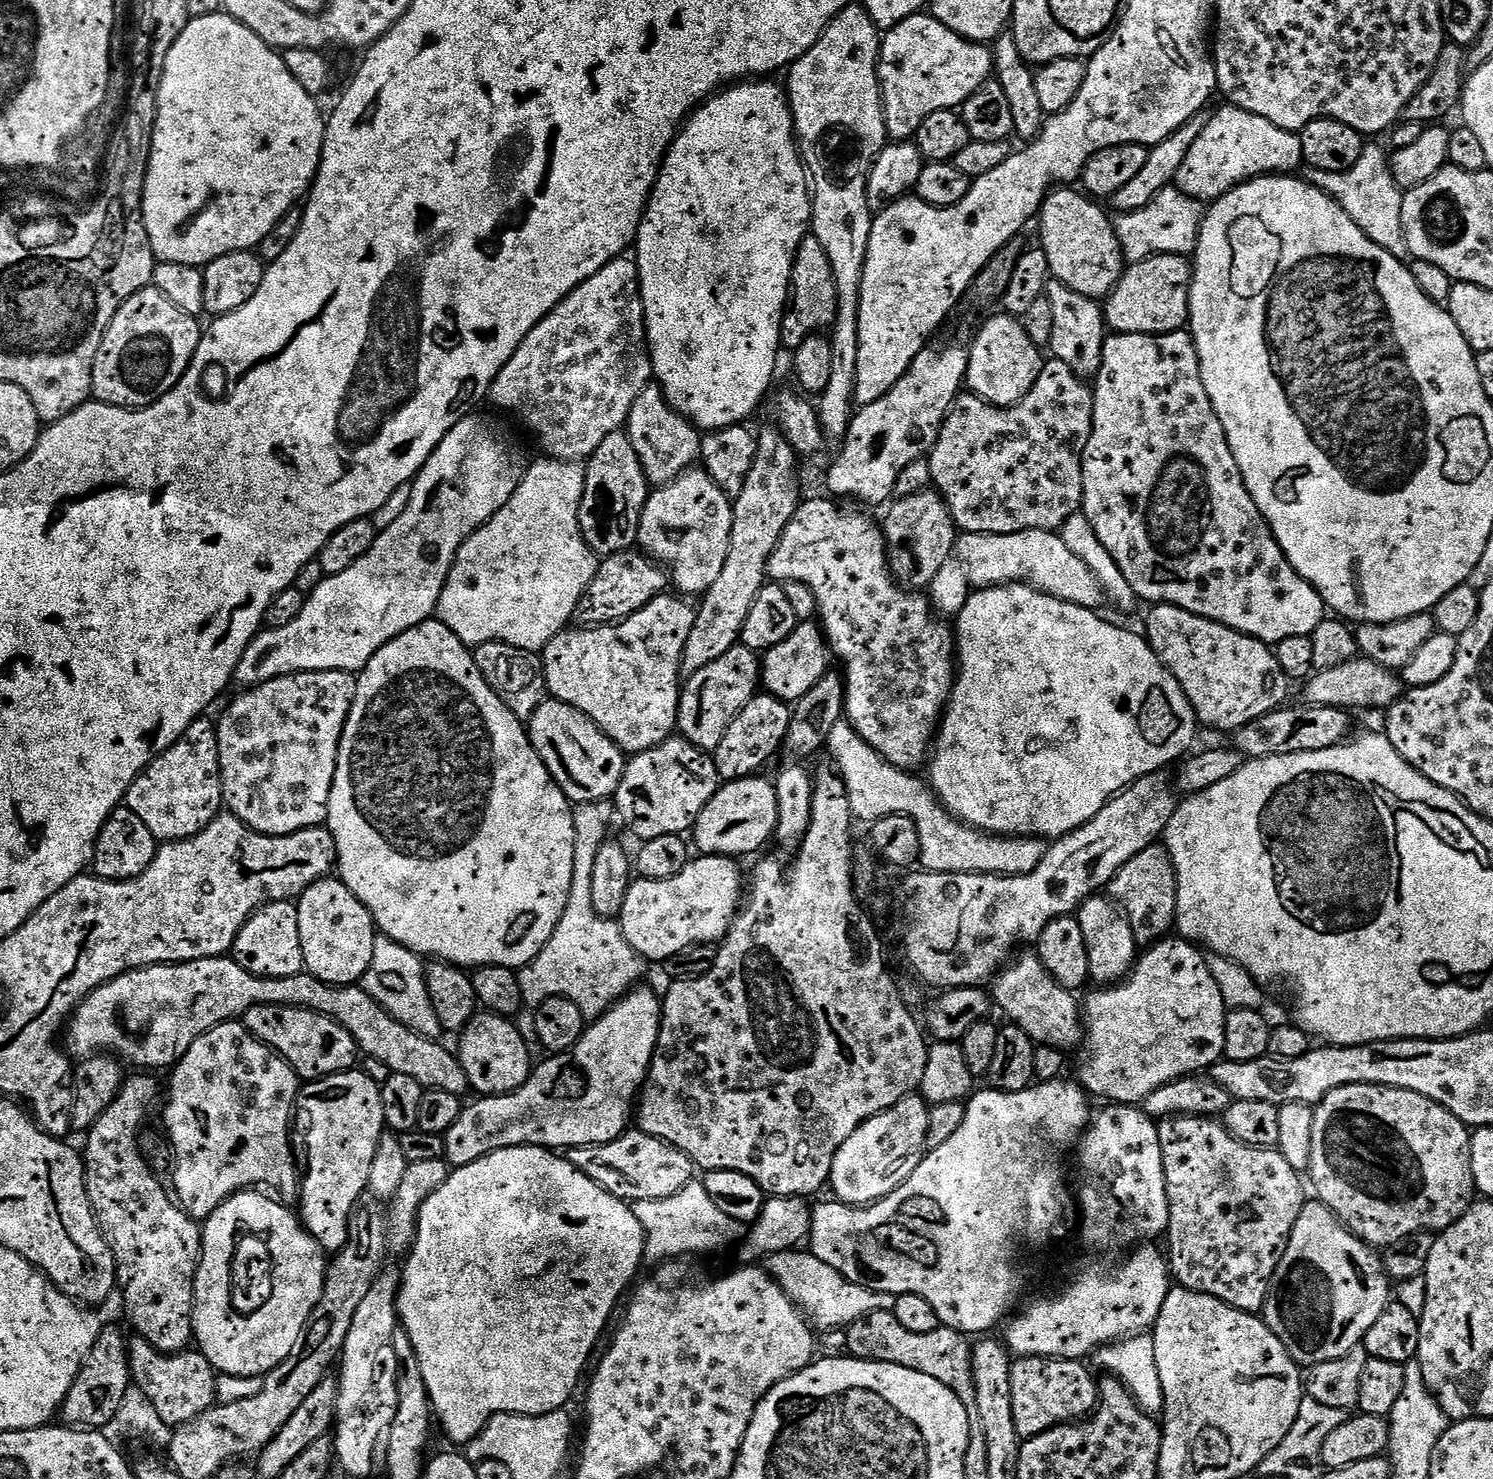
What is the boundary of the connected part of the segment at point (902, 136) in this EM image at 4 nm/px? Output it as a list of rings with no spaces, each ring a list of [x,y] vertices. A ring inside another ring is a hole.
[[[917,14],[906,18],[902,22],[898,22],[898,26],[887,29],[883,33],[880,42],[880,64],[876,68],[876,73],[880,79],[880,97],[884,107],[884,121],[888,131],[888,139],[892,142],[908,142],[915,137],[918,126],[922,126],[922,122],[926,122],[926,118],[930,118],[930,114],[934,114],[934,110],[946,110],[947,108],[953,110],[963,109],[965,102],[984,84],[989,83],[993,79],[992,49],[988,44],[974,44],[971,40],[954,34],[954,30],[950,30],[950,26],[942,26],[942,22],[938,22],[938,18],[934,18],[931,14]]]

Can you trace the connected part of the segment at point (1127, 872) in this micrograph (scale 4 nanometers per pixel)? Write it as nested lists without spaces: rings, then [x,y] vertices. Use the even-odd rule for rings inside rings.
[[[1163,843],[1151,844],[1142,854],[1134,854],[1108,883],[1107,895],[1118,902],[1134,930],[1137,945],[1151,946],[1165,939],[1176,927],[1176,871]]]

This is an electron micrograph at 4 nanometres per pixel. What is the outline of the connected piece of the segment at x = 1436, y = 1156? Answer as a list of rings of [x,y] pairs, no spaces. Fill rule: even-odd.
[[[1351,1084],[1342,1086],[1338,1090],[1330,1090],[1330,1094],[1326,1094],[1326,1098],[1315,1105],[1314,1126],[1310,1134],[1310,1162],[1306,1172],[1307,1175],[1312,1175],[1312,1184],[1316,1187],[1315,1199],[1328,1208],[1332,1215],[1357,1239],[1363,1240],[1373,1249],[1383,1250],[1394,1242],[1419,1232],[1433,1234],[1445,1232],[1450,1225],[1458,1222],[1458,1218],[1462,1218],[1462,1214],[1474,1200],[1472,1175],[1470,1174],[1471,1141],[1472,1132],[1467,1124],[1462,1123],[1454,1114],[1450,1114],[1450,1110],[1446,1110],[1438,1102],[1422,1094],[1414,1094],[1414,1090],[1402,1090],[1381,1084]]]

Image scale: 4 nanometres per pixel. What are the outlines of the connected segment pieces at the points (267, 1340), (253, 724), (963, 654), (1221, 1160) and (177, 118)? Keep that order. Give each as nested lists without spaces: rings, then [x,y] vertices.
[[[245,1190],[231,1196],[223,1209],[207,1221],[200,1250],[192,1306],[192,1331],[199,1351],[203,1352],[217,1373],[225,1376],[263,1378],[275,1370],[296,1351],[312,1319],[312,1312],[320,1305],[324,1293],[324,1249],[304,1228],[293,1209],[291,1212],[283,1208],[278,1201],[260,1192],[263,1191]]]
[[[299,672],[293,676],[274,678],[265,684],[255,685],[251,690],[244,690],[240,697],[228,708],[228,713],[218,720],[218,750],[220,751],[220,777],[224,787],[224,804],[227,811],[237,816],[248,828],[260,832],[263,836],[289,836],[307,828],[318,828],[328,823],[328,803],[334,786],[334,774],[338,766],[338,750],[344,727],[352,704],[356,700],[357,677],[350,672]]]
[[[1027,586],[982,588],[969,595],[968,604],[962,606],[958,617],[958,675],[952,684],[950,707],[942,717],[942,730],[936,733],[934,762],[926,768],[926,780],[934,789],[936,799],[961,824],[994,836],[1043,838],[1048,842],[1058,840],[1094,818],[1104,804],[1130,787],[1135,780],[1159,773],[1167,764],[1175,765],[1189,755],[1188,747],[1196,736],[1198,721],[1192,714],[1190,702],[1184,698],[1182,686],[1178,686],[1173,676],[1168,675],[1158,654],[1152,652],[1143,635],[1128,636],[1126,629],[1112,628],[1110,621],[1096,620],[1096,615],[1095,611],[1082,610],[1077,604],[1064,604],[1058,598],[1043,595]]]
[[[1173,1116],[1169,1119],[1159,1121],[1160,1130],[1160,1145],[1162,1146],[1162,1166],[1164,1167],[1164,1181],[1166,1182],[1166,1194],[1168,1195],[1168,1219],[1166,1227],[1168,1227],[1168,1248],[1166,1247],[1166,1259],[1170,1265],[1171,1275],[1174,1277],[1175,1283],[1182,1288],[1188,1288],[1191,1292],[1201,1292],[1207,1296],[1221,1300],[1223,1304],[1229,1304],[1231,1308],[1240,1308],[1243,1312],[1250,1312],[1253,1314],[1259,1313],[1264,1306],[1264,1299],[1268,1293],[1268,1280],[1274,1274],[1276,1263],[1280,1261],[1280,1253],[1284,1251],[1284,1247],[1288,1245],[1288,1235],[1292,1232],[1292,1226],[1300,1211],[1304,1209],[1306,1197],[1304,1197],[1304,1188],[1300,1185],[1302,1179],[1301,1173],[1294,1170],[1294,1166],[1290,1166],[1290,1162],[1286,1162],[1286,1158],[1282,1158],[1282,1154],[1276,1148],[1252,1148],[1249,1144],[1244,1144],[1241,1140],[1236,1140],[1228,1133],[1227,1128],[1223,1123],[1216,1118],[1205,1118],[1202,1116]]]
[[[223,11],[206,18],[189,19],[182,34],[178,34],[174,46],[170,46],[170,54],[166,54],[164,73],[158,90],[158,114],[154,122],[152,149],[148,151],[148,173],[144,183],[144,225],[157,261],[182,262],[182,266],[203,269],[204,265],[214,262],[214,258],[222,258],[222,254],[259,249],[262,238],[266,238],[266,234],[270,234],[270,230],[274,230],[274,226],[282,222],[286,213],[293,211],[309,195],[316,180],[324,149],[326,127],[325,113],[320,113],[316,104],[319,104],[317,97],[302,90],[298,78],[294,78],[294,74],[286,70],[283,55],[266,42],[262,42],[262,38],[258,38],[254,30],[242,26],[242,22]]]

